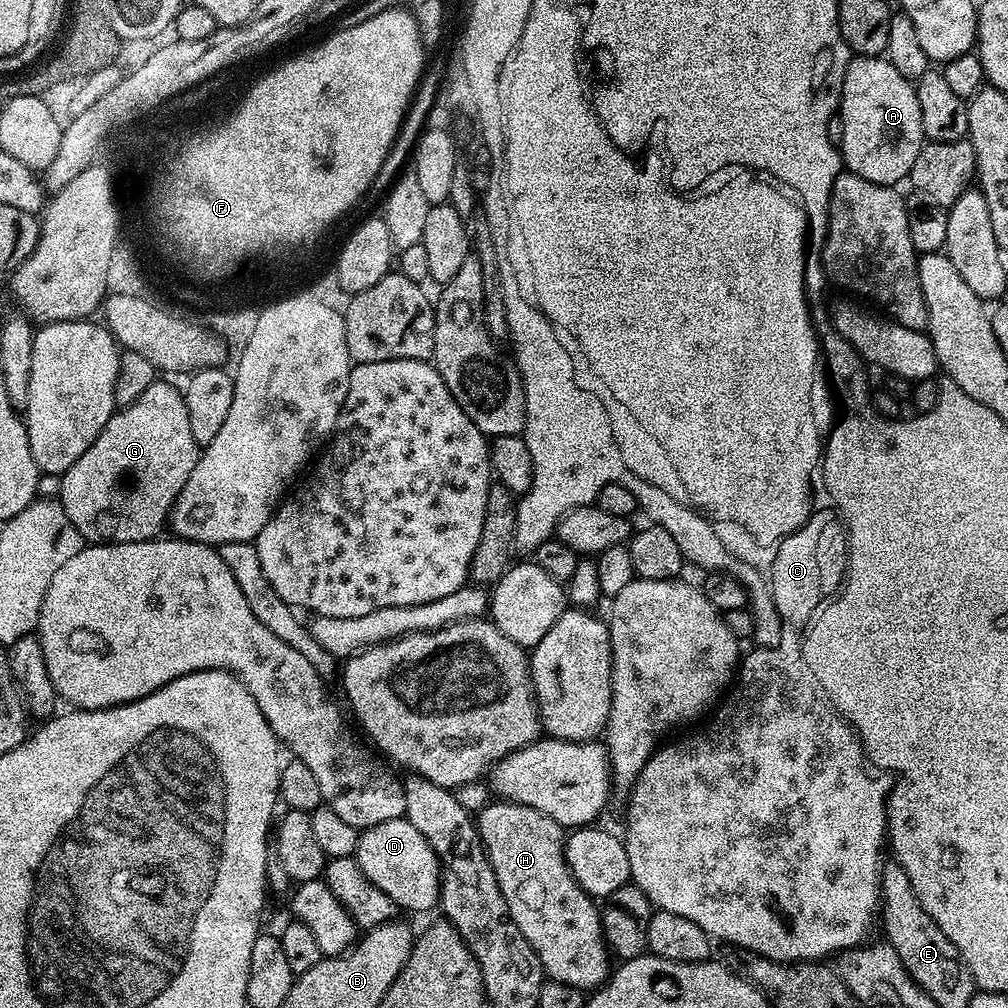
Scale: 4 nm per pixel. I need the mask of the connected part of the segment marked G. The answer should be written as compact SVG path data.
M164 378L152 381L132 404L123 405L113 412L106 426L94 442L60 477L58 497L70 522L79 530L85 541L92 544L125 544L159 537L170 520L176 495L186 486L194 466L200 460L201 445L194 442L190 430L190 414L186 410L184 393L179 387L167 384Z

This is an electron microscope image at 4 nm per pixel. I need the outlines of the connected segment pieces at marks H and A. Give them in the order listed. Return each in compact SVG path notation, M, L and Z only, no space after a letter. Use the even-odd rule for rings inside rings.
M497 799L475 817L478 839L498 878L510 918L530 942L548 980L595 990L610 975L610 953L604 942L597 901L572 877L564 857L565 829L554 818L530 806Z
M856 56L849 59L840 95L838 124L839 120L838 147L842 153L843 167L847 171L870 182L893 186L899 185L899 180L907 181L911 177L914 158L918 158L920 149L926 143L922 130L922 110L918 110L913 81L898 74L888 59L879 56Z

